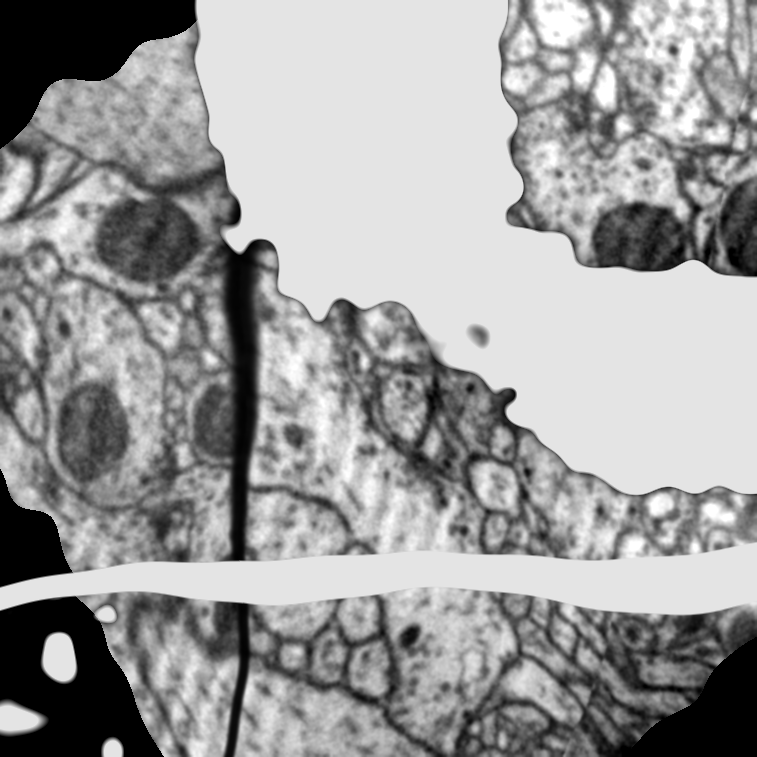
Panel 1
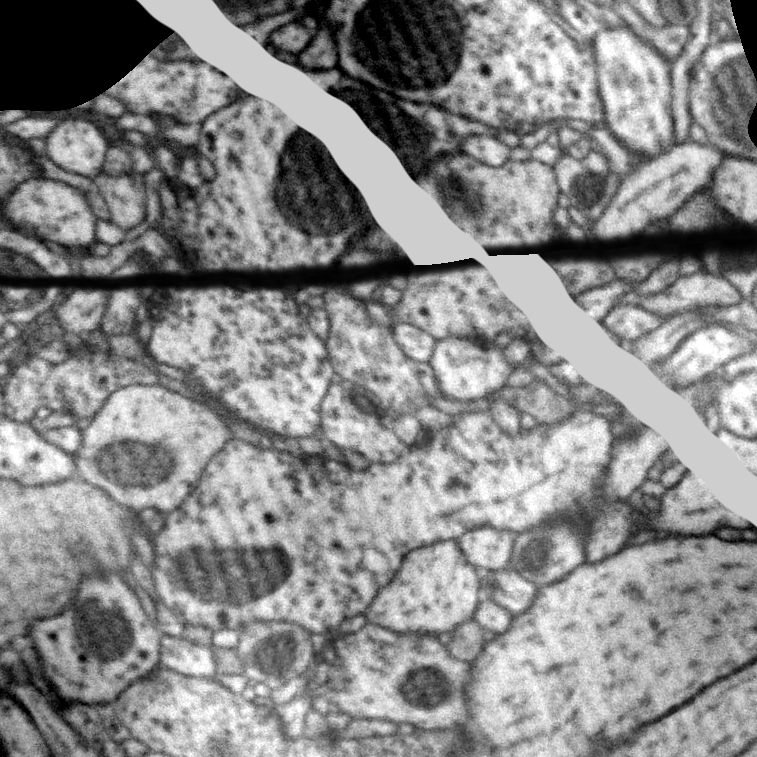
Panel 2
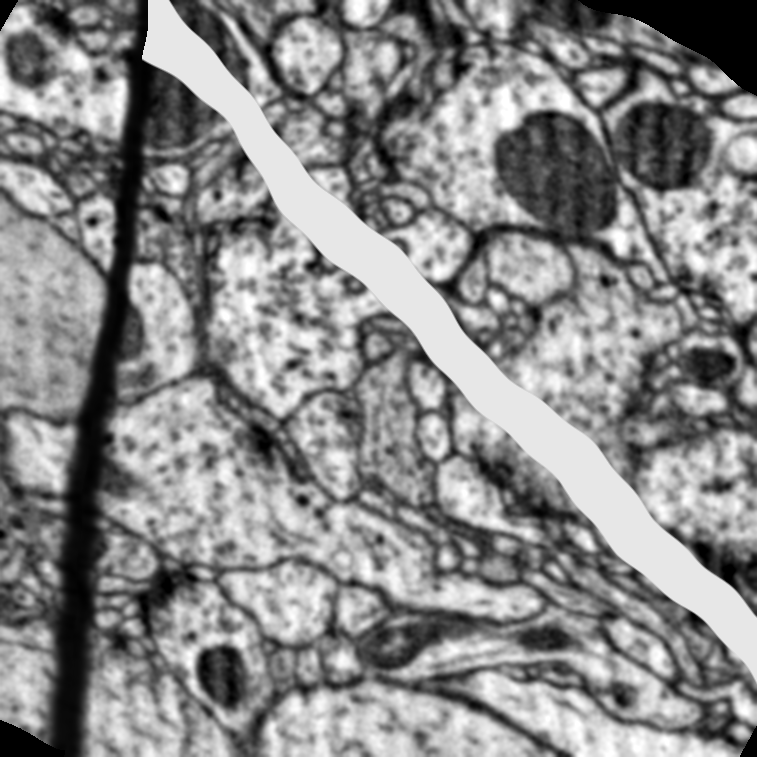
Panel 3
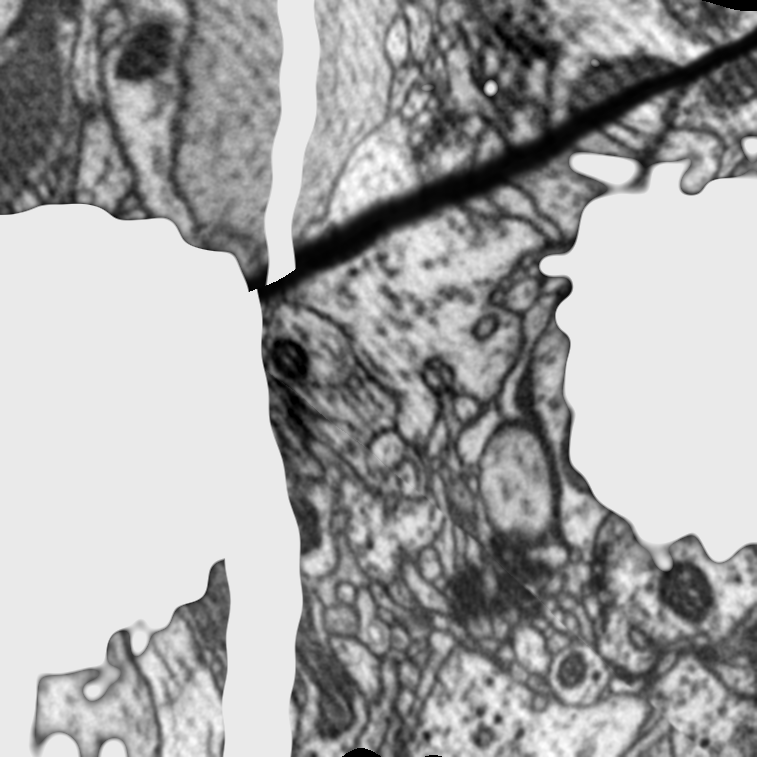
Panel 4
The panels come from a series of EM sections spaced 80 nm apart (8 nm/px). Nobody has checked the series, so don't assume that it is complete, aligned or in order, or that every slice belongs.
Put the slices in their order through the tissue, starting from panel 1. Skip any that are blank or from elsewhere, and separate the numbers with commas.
1, 2, 3, 4

